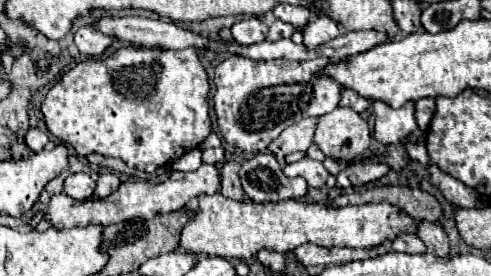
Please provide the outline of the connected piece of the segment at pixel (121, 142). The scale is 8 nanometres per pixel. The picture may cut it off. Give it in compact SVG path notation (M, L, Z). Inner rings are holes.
M120 47L110 57L88 59L68 69L62 79L52 85L42 101L42 115L48 131L64 145L70 145L78 155L100 153L106 157L118 157L128 167L154 173L166 163L174 163L184 153L198 147L210 133L210 109L208 109L208 73L198 59L200 49L186 47L182 51L160 47ZM144 135L164 135L164 145L140 145L136 139Z

